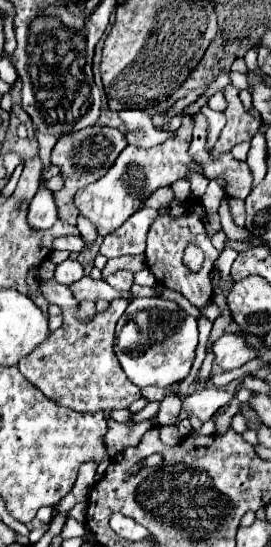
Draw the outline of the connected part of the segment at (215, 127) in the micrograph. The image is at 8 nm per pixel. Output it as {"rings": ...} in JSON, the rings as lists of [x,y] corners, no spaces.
{"rings":[[[208,106],[202,108],[202,114],[206,114],[206,118],[208,118],[208,148],[212,148],[222,132],[222,126],[226,124],[226,118],[222,112],[214,112]]]}

